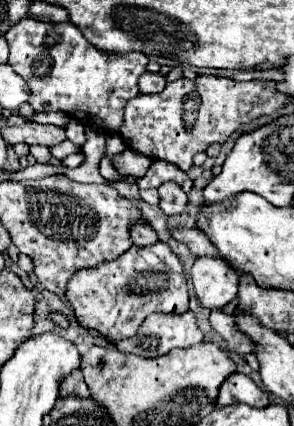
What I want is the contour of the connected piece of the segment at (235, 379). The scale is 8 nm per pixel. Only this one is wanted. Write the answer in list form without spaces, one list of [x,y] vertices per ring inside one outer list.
[[[230,374],[220,386],[216,408],[226,408],[236,402],[244,402],[252,408],[266,408],[270,404],[266,392],[260,390],[248,376]]]

